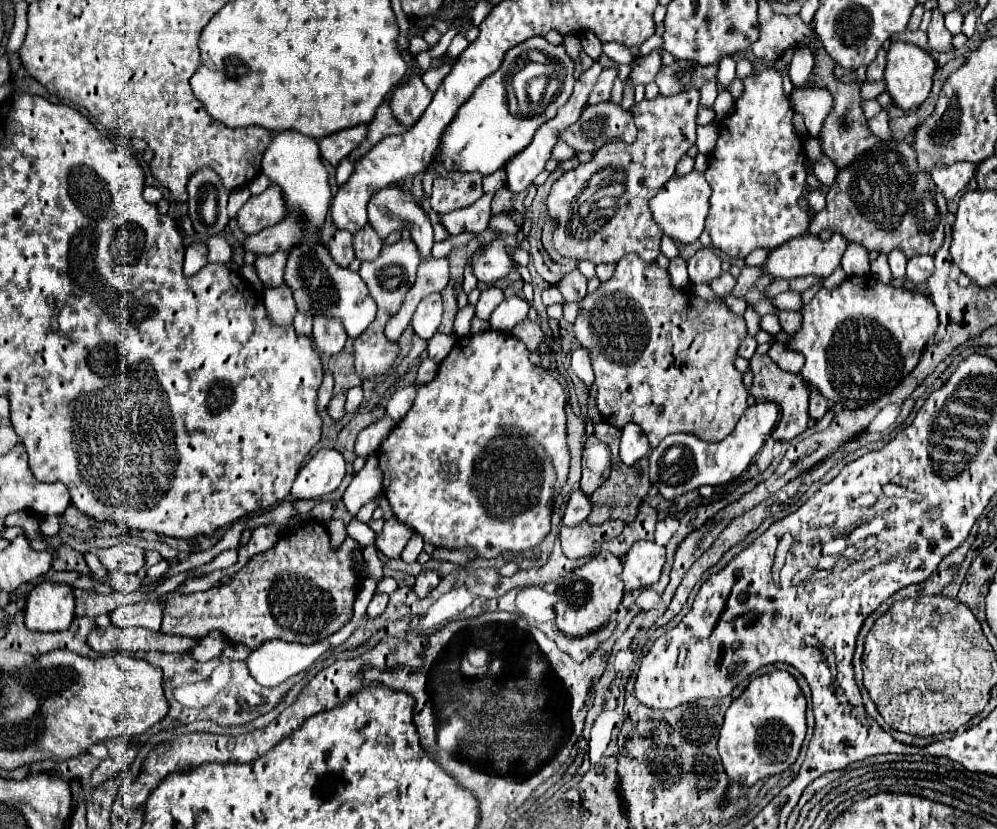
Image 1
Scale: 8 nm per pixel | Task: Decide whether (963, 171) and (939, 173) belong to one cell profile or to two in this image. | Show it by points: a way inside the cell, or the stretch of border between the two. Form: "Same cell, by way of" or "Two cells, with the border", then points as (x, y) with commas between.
Same cell, by way of (961, 169)

